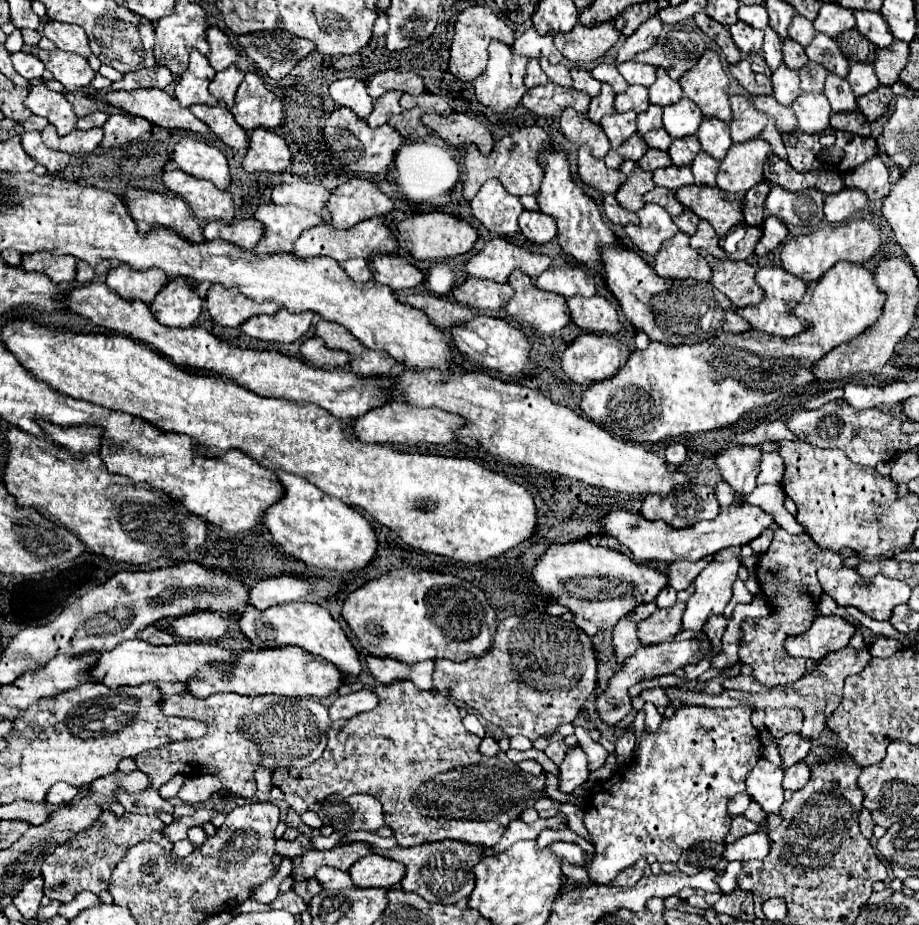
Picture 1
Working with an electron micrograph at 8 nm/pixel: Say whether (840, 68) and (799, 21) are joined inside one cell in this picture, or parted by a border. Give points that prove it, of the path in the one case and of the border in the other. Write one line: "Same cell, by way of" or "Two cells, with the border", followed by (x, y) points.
Two cells, with the border (805, 49), (812, 43), (813, 37), (817, 33)

